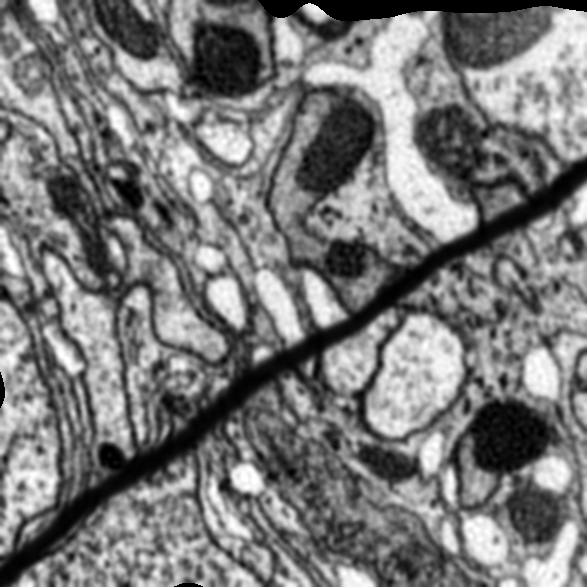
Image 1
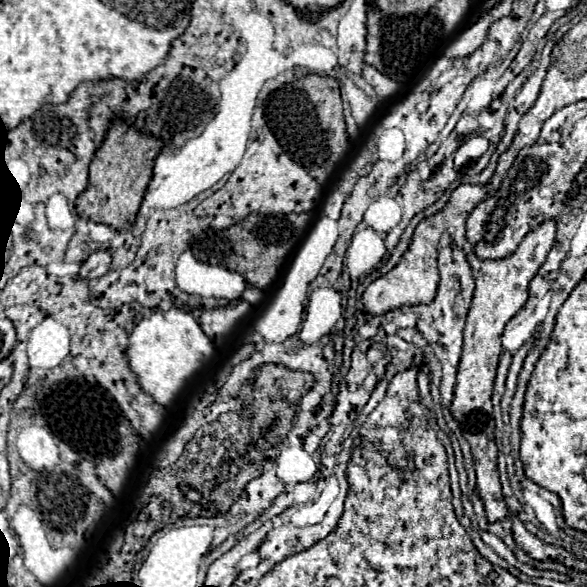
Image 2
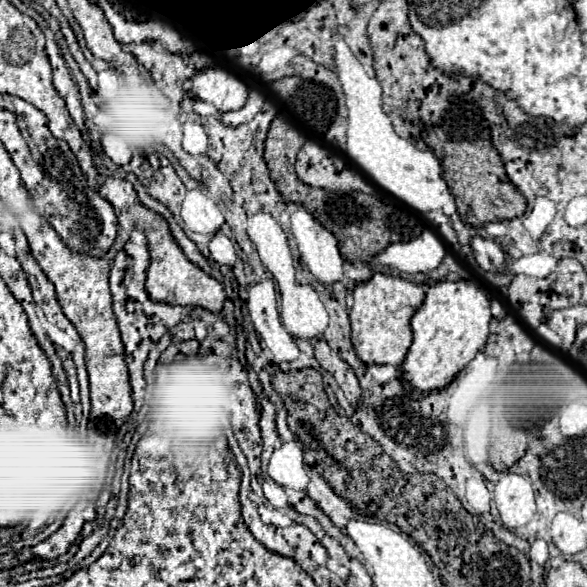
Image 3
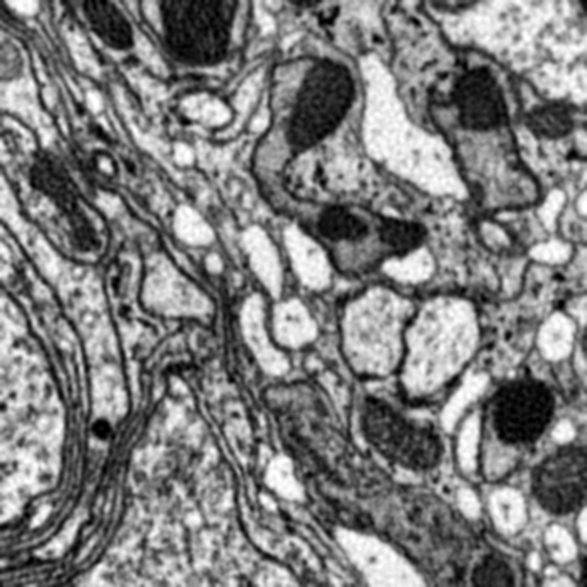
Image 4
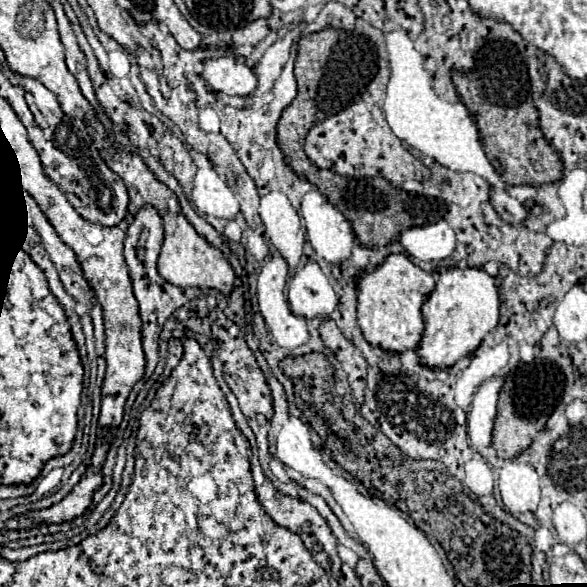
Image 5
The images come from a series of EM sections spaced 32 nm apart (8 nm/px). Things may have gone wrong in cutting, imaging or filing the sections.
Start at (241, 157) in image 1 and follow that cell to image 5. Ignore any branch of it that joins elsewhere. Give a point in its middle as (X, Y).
(230, 75)

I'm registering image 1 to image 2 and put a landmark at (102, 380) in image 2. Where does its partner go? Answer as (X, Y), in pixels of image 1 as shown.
(489, 401)

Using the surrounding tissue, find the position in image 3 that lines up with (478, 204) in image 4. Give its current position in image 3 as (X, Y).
(467, 217)

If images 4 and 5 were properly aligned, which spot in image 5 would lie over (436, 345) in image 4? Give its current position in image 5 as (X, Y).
(451, 320)

